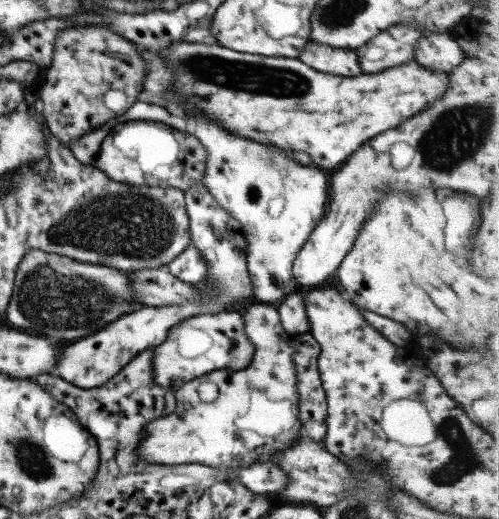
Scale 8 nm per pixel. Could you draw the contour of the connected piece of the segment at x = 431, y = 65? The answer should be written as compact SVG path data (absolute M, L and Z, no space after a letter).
M431 32L417 40L412 60L427 70L447 73L463 59L460 46L449 38L447 32Z

